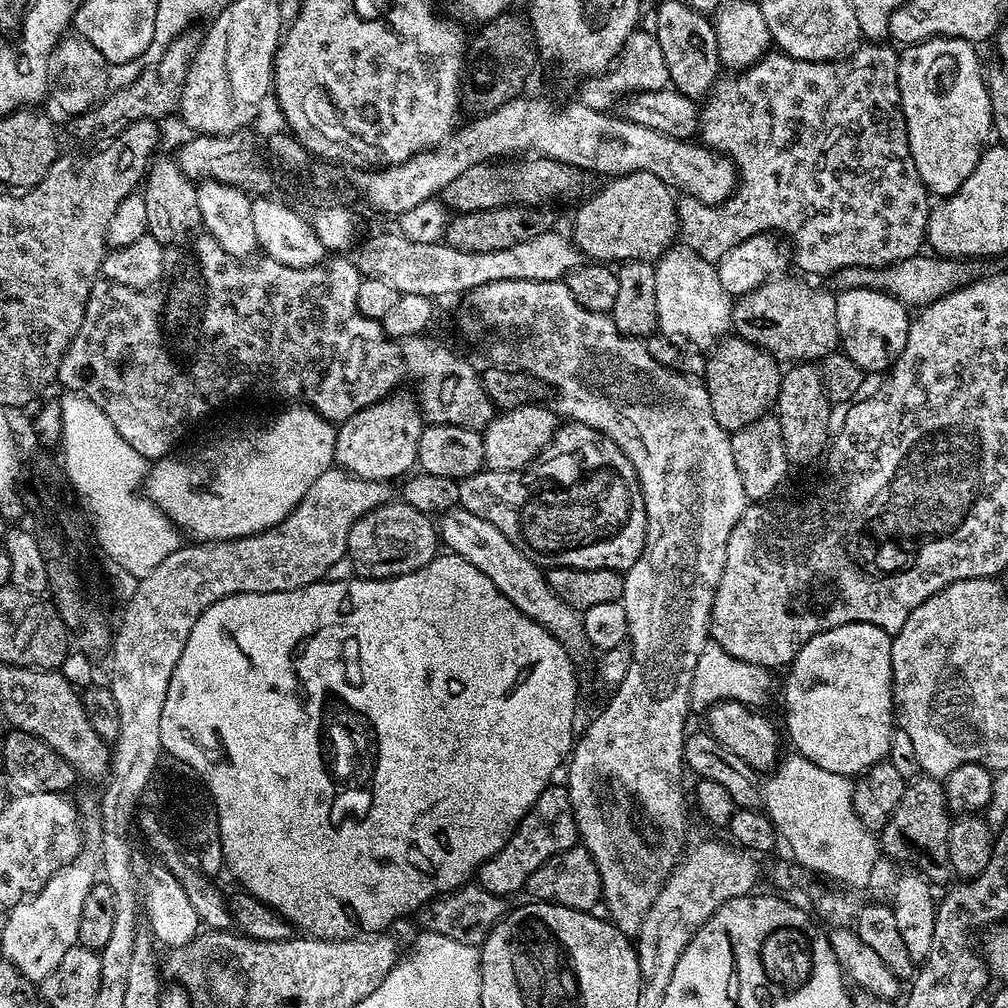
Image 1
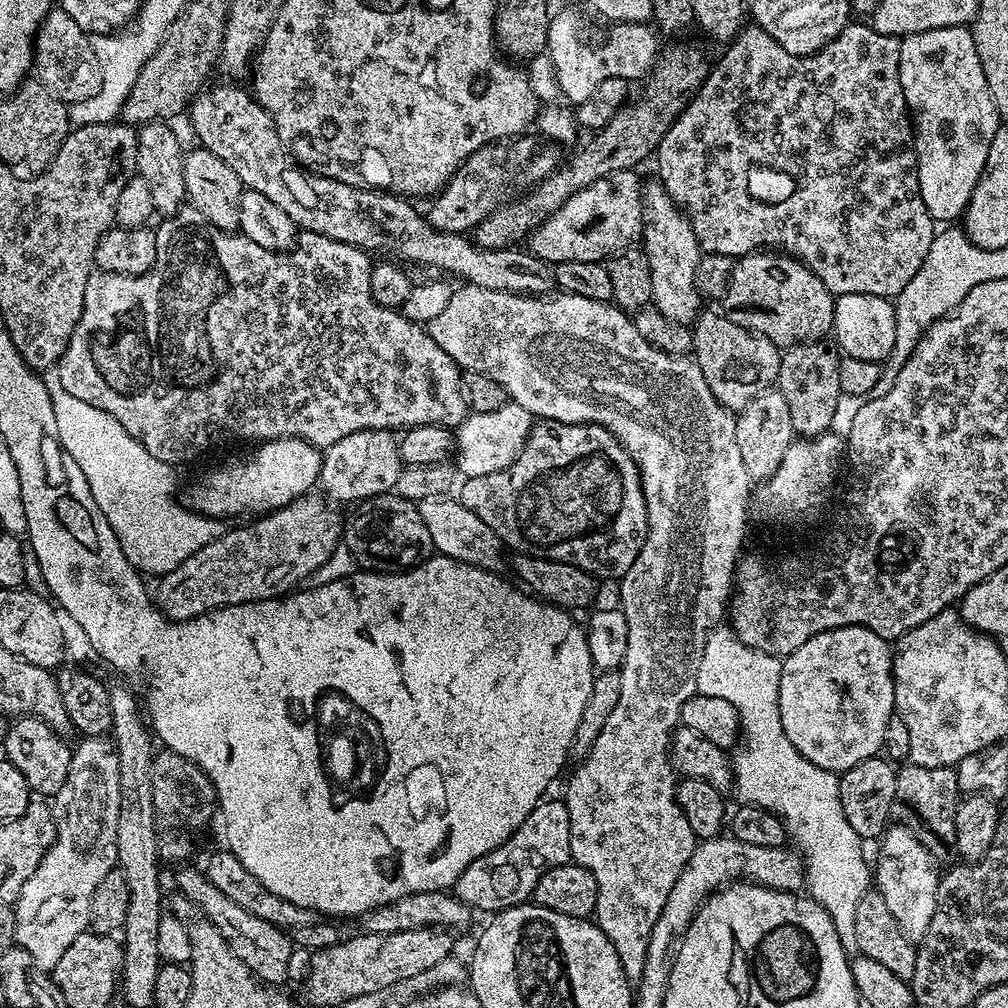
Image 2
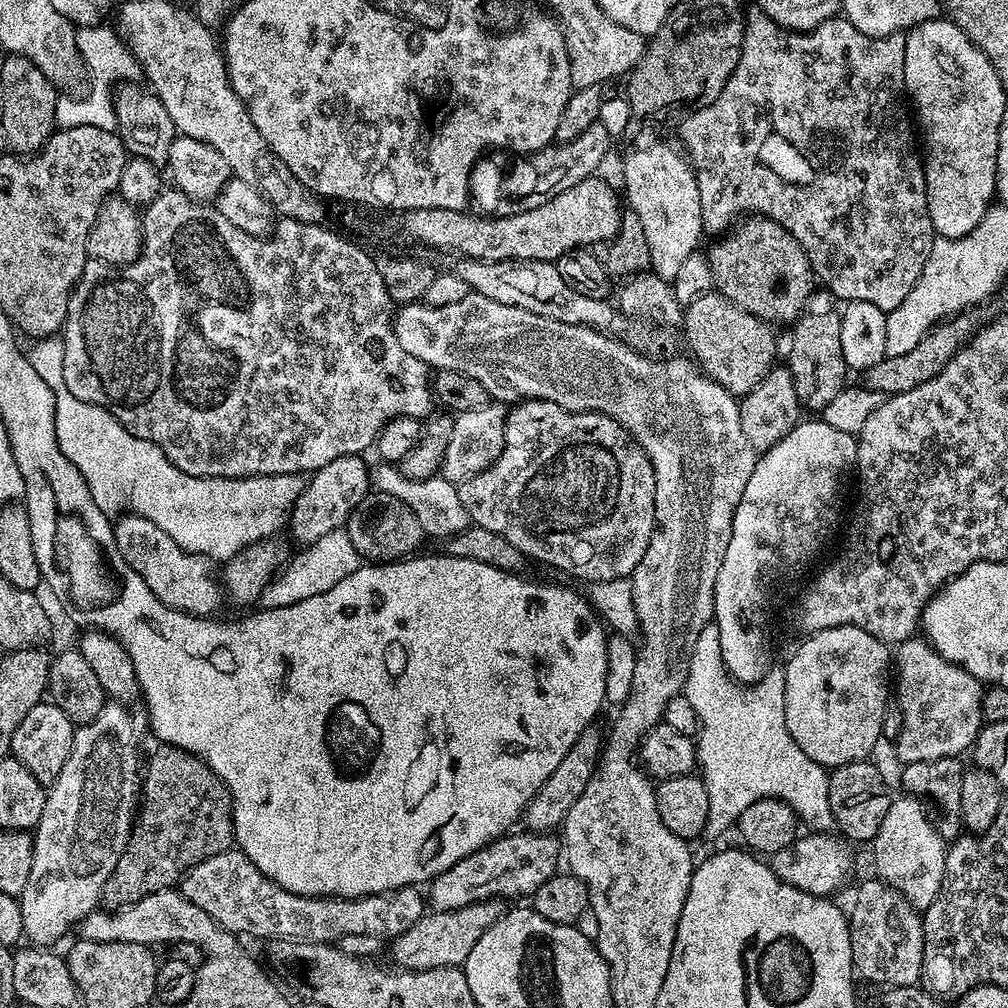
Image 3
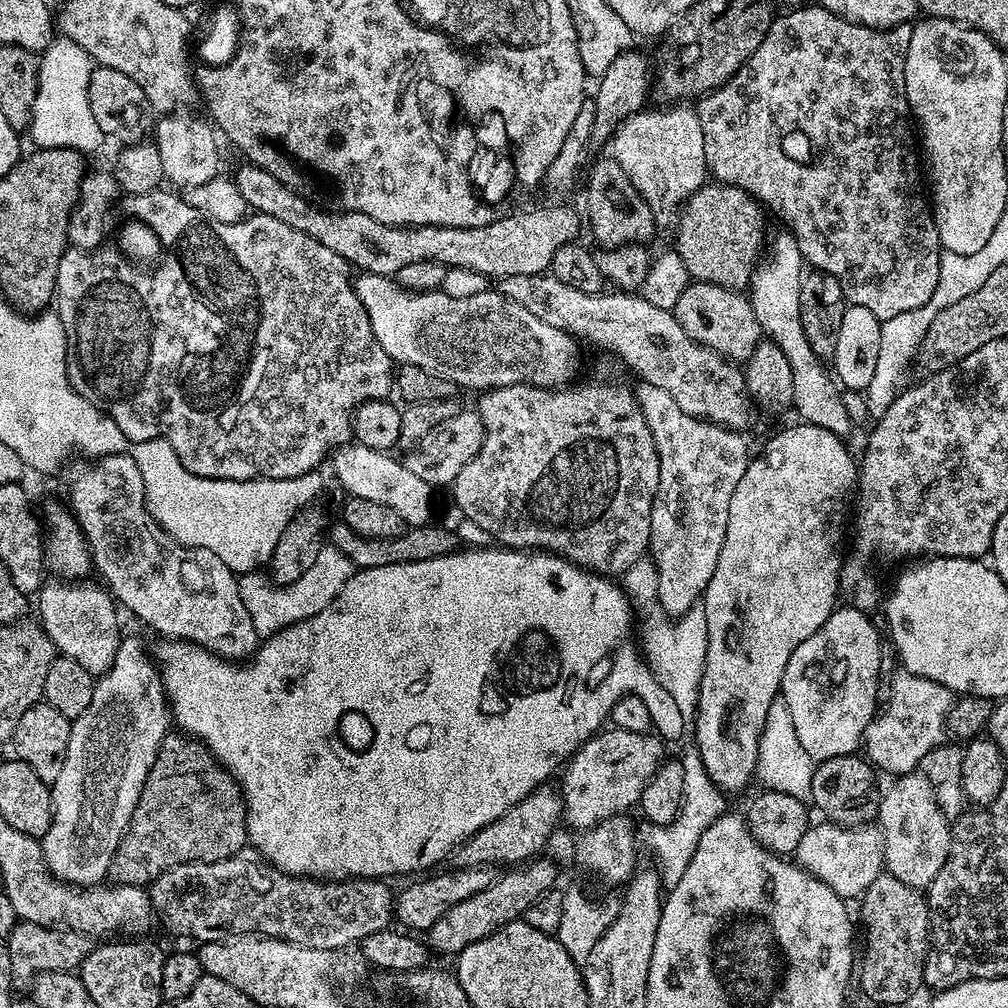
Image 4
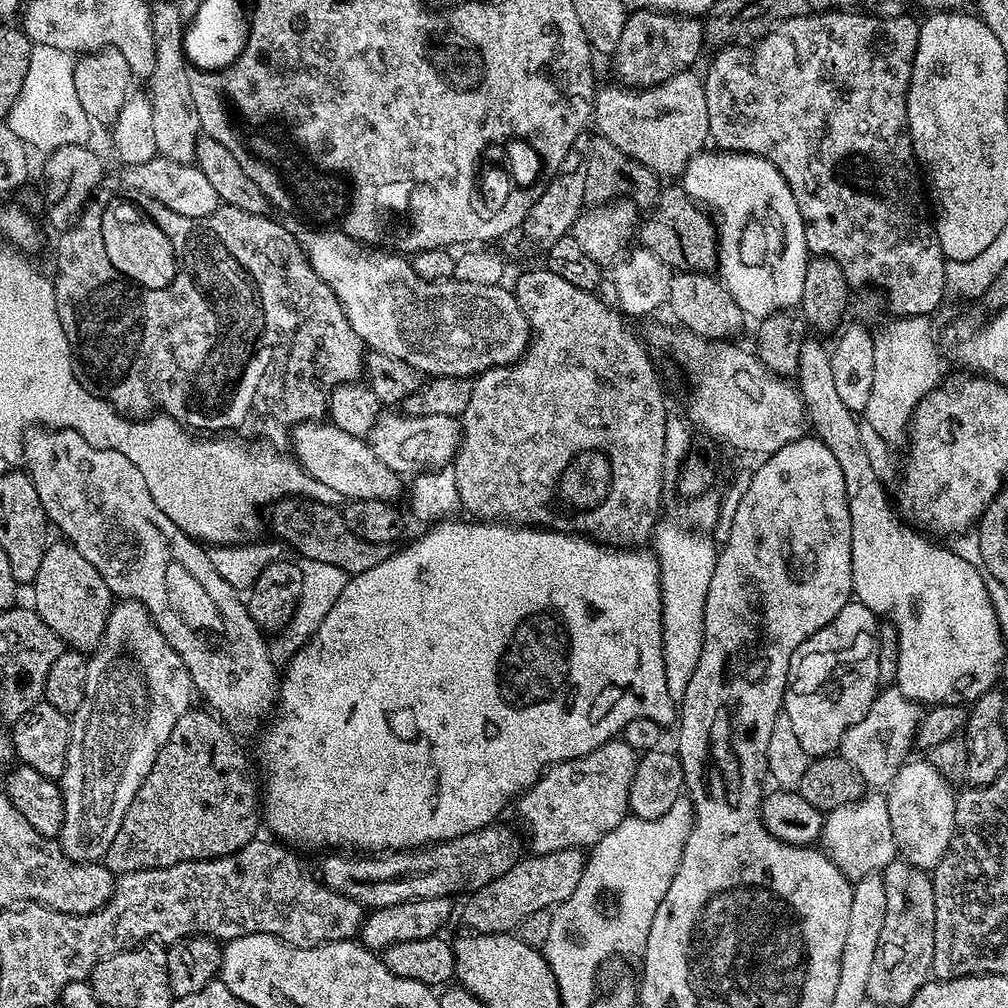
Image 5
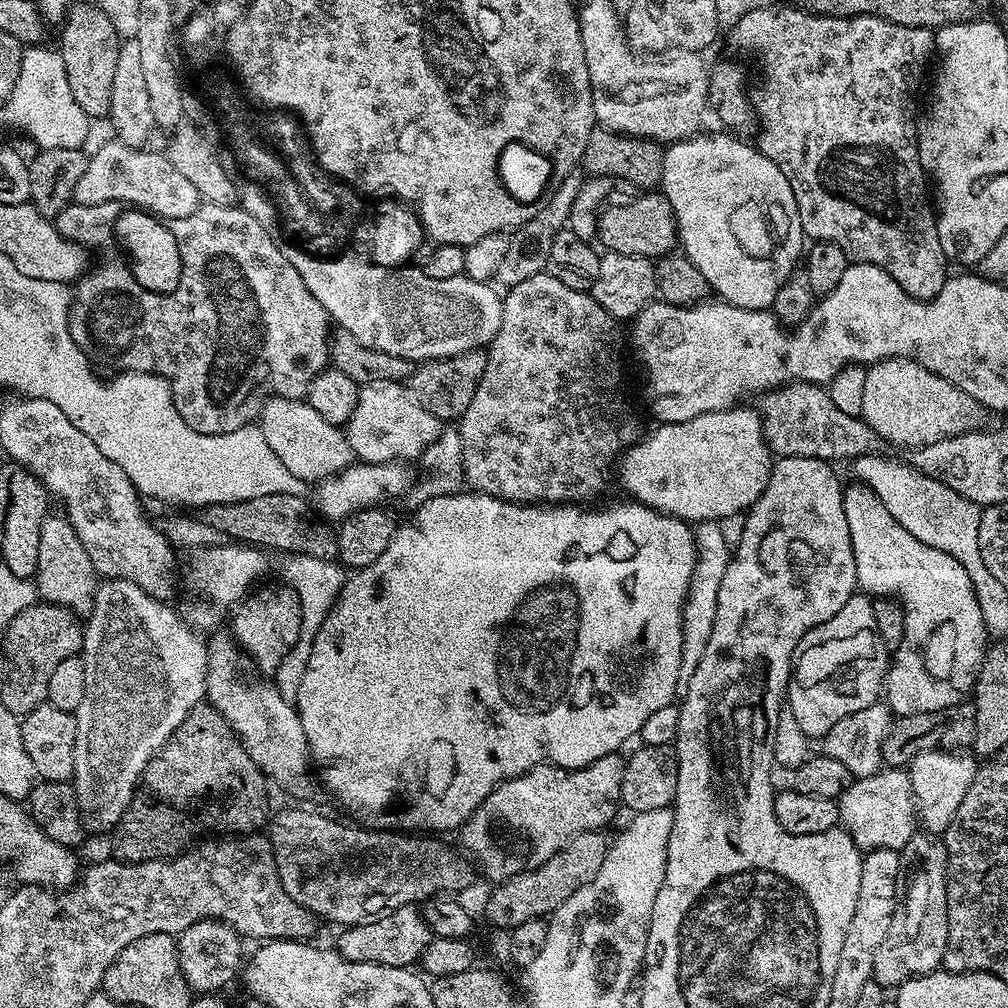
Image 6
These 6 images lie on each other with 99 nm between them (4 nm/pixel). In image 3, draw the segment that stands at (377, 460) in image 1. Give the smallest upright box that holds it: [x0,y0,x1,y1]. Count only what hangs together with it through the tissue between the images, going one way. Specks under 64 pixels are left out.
[286,455,370,546]

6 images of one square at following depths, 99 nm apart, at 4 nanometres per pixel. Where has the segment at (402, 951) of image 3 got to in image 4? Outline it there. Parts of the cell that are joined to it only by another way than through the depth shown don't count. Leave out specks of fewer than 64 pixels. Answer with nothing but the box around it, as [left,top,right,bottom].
[426,858,557,958]

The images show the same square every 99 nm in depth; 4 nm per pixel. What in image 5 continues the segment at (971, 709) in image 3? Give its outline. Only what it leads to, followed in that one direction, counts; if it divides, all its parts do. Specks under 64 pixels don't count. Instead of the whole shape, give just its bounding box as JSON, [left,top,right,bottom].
[838,687,922,790]

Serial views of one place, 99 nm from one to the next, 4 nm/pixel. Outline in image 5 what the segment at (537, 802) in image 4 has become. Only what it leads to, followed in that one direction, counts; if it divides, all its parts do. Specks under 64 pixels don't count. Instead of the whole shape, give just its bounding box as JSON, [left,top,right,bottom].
[319,822,521,910]

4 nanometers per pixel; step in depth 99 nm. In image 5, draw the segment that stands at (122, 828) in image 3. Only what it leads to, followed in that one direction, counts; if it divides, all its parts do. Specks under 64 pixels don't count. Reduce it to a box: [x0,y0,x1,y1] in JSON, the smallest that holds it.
[58,600,194,864]

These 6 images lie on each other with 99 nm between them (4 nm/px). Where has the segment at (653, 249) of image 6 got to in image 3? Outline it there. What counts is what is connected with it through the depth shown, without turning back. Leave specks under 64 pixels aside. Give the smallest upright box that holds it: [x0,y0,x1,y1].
[706,214,814,326]

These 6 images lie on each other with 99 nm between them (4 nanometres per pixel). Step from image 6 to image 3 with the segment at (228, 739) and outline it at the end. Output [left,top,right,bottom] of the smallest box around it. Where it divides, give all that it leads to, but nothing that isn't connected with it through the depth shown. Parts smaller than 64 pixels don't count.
[100,744,234,910]

